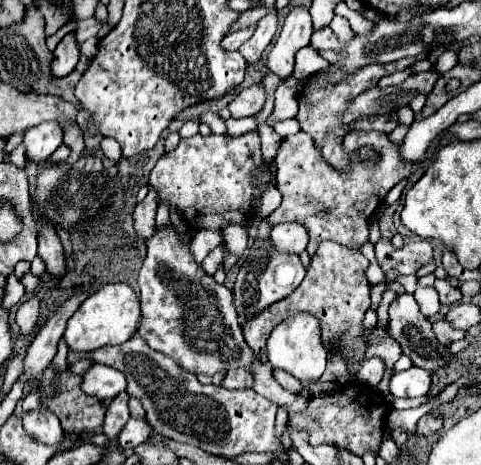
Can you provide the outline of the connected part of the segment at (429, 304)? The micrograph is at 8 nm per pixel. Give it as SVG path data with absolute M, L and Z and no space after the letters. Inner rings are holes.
M418 287L414 291L414 299L420 307L420 313L424 313L424 317L434 317L440 311L440 301L438 301L438 293L434 287Z

